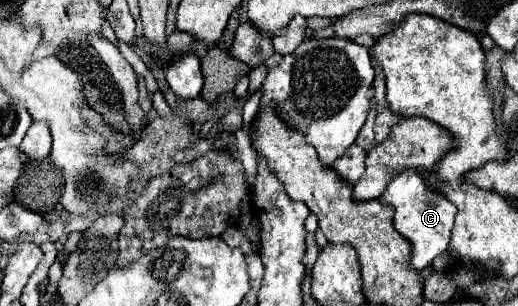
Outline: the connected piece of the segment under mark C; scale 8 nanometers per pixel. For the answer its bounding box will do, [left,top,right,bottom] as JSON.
[380,169,458,271]

